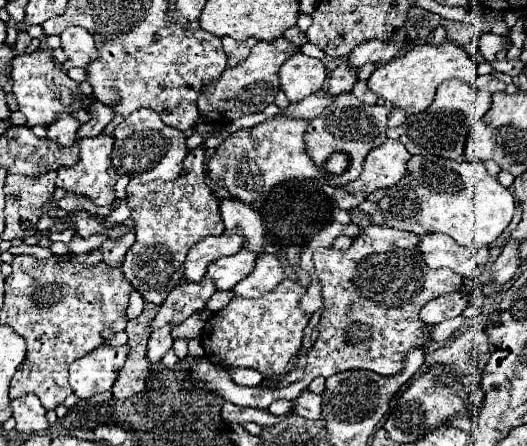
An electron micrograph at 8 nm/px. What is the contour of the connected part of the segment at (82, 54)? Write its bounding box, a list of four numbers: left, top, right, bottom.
[60,27,100,67]

